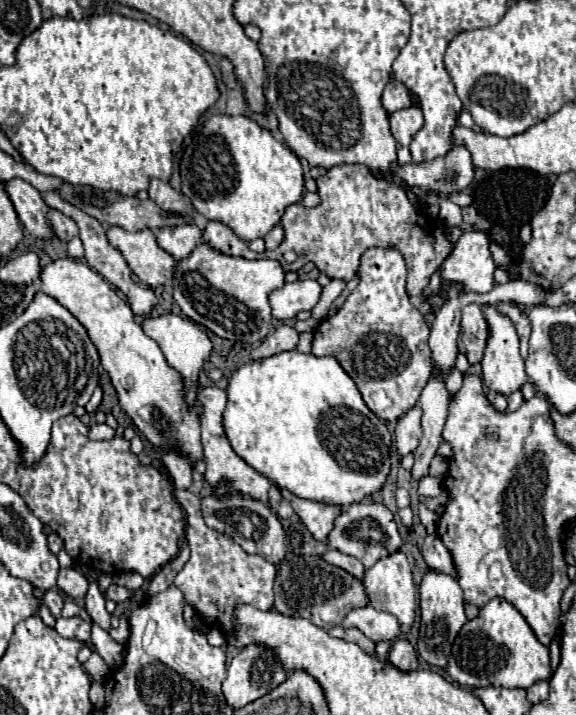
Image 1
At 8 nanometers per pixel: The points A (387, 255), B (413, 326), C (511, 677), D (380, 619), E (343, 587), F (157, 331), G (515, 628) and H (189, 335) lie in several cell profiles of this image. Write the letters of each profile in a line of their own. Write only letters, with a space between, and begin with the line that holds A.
A B
C G
D
E
F H

